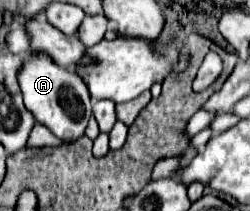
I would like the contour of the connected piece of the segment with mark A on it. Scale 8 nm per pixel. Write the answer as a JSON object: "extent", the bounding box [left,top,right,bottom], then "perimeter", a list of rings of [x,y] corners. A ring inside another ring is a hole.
{"extent":[19,55,91,141],"perimeter":[[[27,55],[19,73],[19,85],[23,91],[25,107],[35,115],[35,119],[49,127],[49,131],[63,141],[77,141],[91,117],[89,91],[79,75],[57,67],[47,55]]]}

